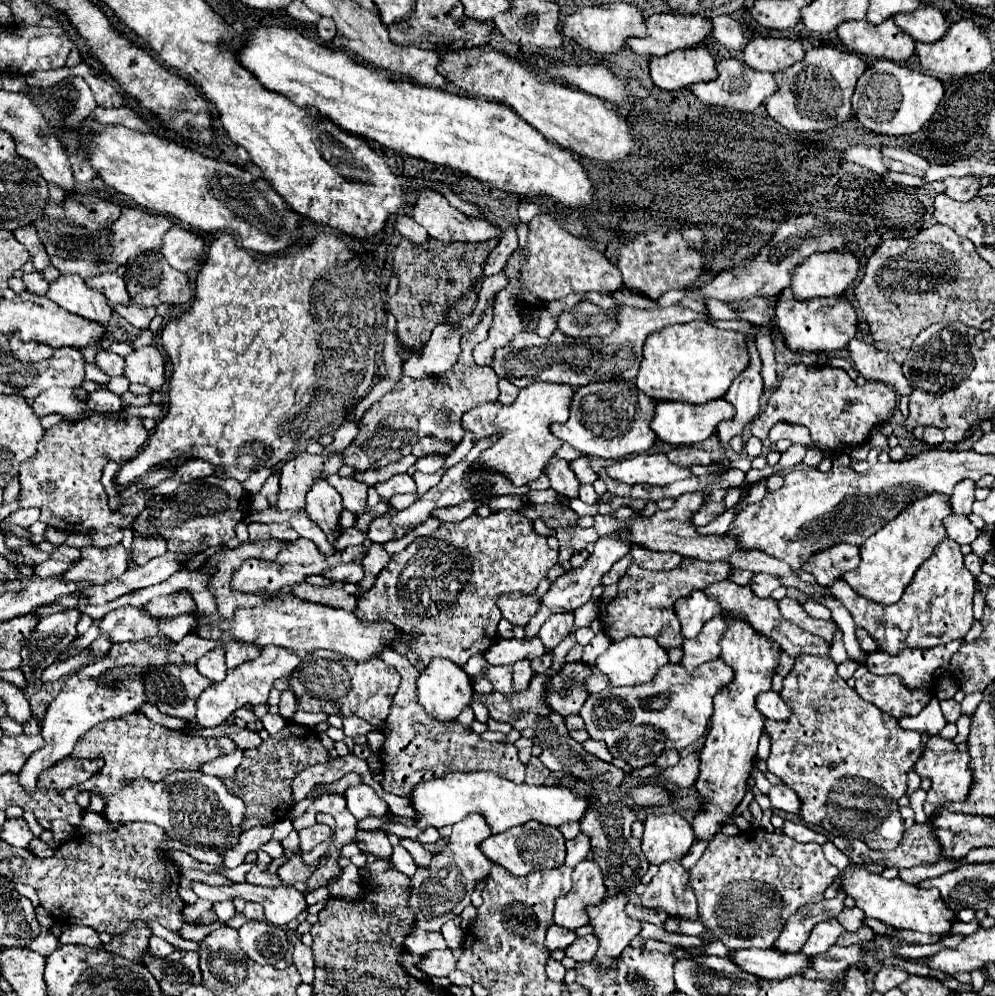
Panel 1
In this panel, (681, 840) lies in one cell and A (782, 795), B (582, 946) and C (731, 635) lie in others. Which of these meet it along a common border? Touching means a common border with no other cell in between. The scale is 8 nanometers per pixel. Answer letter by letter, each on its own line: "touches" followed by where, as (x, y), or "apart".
A: apart
B: apart
C: touches (692, 829)

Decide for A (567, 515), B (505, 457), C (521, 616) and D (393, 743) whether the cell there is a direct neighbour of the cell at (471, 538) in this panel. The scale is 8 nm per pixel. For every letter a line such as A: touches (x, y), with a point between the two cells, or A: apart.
A: touches (524, 516)
B: apart
C: touches (510, 592)
D: touches (411, 663)

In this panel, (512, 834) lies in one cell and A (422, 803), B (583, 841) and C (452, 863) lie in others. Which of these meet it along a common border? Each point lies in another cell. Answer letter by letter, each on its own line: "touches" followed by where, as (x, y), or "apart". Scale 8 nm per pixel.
A: touches (525, 823)
B: touches (566, 852)
C: touches (485, 853)

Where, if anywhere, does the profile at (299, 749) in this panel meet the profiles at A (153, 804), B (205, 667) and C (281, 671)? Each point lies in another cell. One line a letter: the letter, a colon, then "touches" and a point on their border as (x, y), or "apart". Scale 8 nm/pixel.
A: touches (242, 801)
B: apart
C: apart

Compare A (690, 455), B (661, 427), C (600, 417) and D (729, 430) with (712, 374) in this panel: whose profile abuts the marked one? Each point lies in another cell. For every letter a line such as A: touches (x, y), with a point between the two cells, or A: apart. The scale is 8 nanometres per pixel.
A: apart
B: touches (690, 403)
C: touches (642, 392)
D: touches (744, 368)

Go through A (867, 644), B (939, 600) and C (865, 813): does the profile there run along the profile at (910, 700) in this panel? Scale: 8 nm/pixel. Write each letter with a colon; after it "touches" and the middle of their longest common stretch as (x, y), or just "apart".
A: apart
B: apart
C: touches (875, 705)

